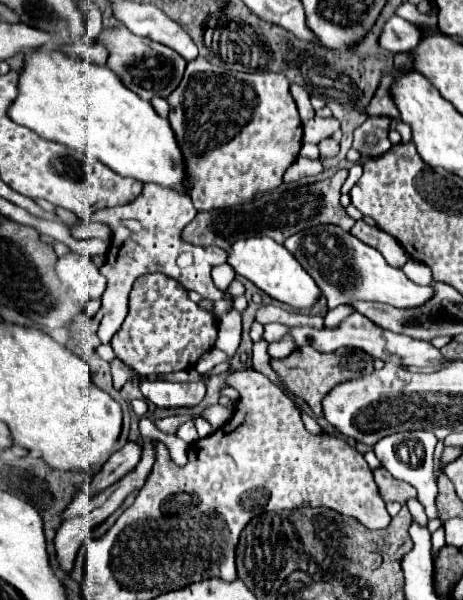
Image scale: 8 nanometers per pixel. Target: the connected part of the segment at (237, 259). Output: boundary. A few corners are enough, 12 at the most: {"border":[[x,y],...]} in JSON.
{"border":[[274,240],[232,244],[228,264],[296,310],[322,296],[312,276]]}

